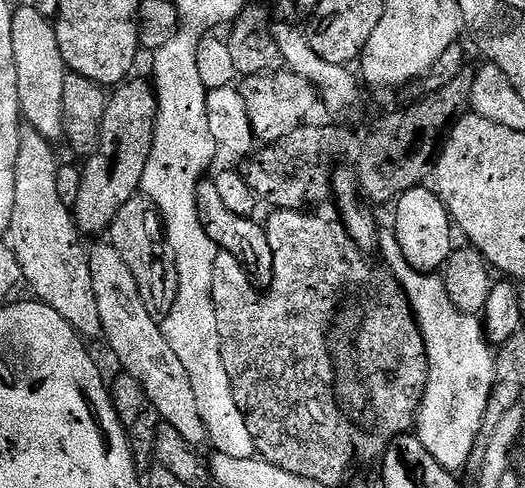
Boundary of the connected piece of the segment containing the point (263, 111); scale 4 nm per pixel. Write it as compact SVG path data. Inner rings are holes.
M287 70L263 72L262 74L243 77L242 95L244 98L244 105L246 106L246 114L250 118L253 137L255 137L257 141L264 140L260 142L263 142L268 146L272 146L277 142L283 142L289 139L292 132L302 127L305 121L311 117L308 115L315 110L316 104L318 108L318 93L315 86L306 78L302 78L298 74L294 74Z

